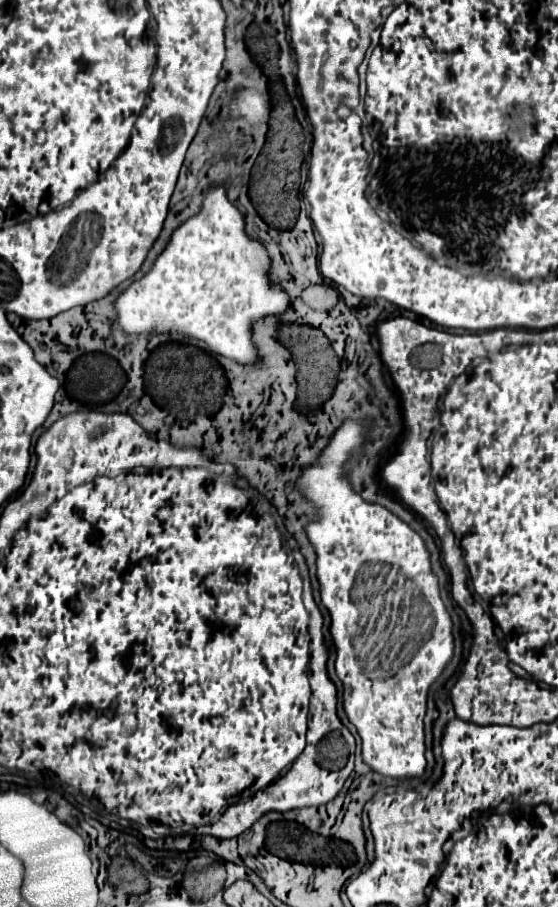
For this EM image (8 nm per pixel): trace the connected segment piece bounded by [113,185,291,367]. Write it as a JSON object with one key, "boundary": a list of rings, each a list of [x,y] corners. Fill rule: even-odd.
{"boundary":[[[209,185],[199,213],[173,229],[151,269],[117,295],[115,325],[127,337],[183,335],[205,343],[211,355],[233,359],[243,367],[255,365],[259,353],[253,345],[253,325],[291,307],[289,293],[281,283],[271,283],[269,269],[267,247],[245,233],[243,215],[227,199],[225,187]]]}

